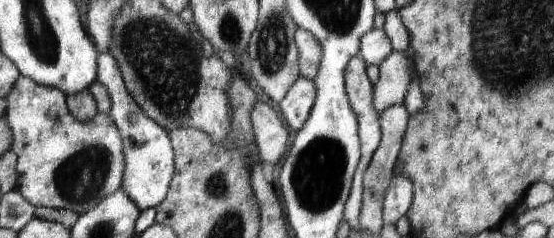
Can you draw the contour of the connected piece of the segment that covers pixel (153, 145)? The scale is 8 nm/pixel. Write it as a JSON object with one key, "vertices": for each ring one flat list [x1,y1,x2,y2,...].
{"vertices":[[112,53,100,54,97,61,97,81,109,94,111,100,109,115,121,132,123,140,125,169,121,186,140,212,148,208,156,208,166,198,175,173,175,154,168,131,148,118,130,96]]}

